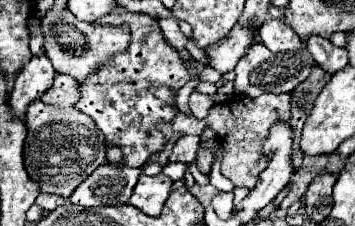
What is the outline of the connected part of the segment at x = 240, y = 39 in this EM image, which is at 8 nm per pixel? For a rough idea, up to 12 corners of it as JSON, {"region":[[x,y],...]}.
{"region":[[236,24],[212,44],[208,64],[226,74],[252,44],[252,30]]}

